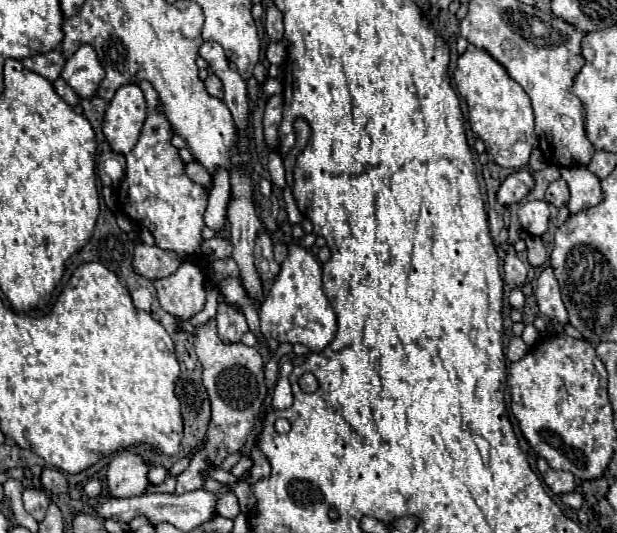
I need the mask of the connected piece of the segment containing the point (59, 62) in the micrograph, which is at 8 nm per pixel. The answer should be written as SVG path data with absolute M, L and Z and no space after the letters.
M55 49L55 51L49 51L49 53L41 53L41 55L33 55L33 57L27 57L21 61L29 71L35 71L39 75L43 75L45 79L49 81L55 81L63 67L65 67L65 57Z

